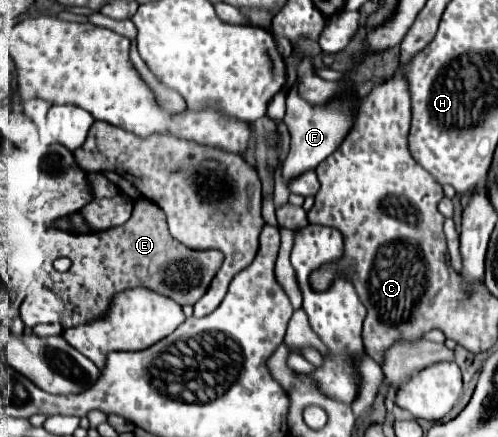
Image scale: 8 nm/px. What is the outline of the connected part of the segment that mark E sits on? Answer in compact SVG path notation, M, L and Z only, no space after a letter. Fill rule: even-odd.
M145 197L135 201L135 209L131 219L125 225L107 229L107 231L95 231L95 233L65 233L59 229L47 229L41 237L41 249L45 251L45 265L37 271L37 279L51 289L65 305L63 309L63 321L61 325L73 327L73 325L83 325L85 321L93 321L105 313L105 309L111 303L111 297L119 291L133 289L133 287L147 287L155 293L161 293L179 305L195 305L207 291L211 279L219 271L223 263L223 253L217 249L207 249L207 251L193 251L189 247L183 247L179 241L175 241L169 235L165 213ZM57 257L69 257L71 259L71 269L67 273L59 273L53 269L53 261Z

